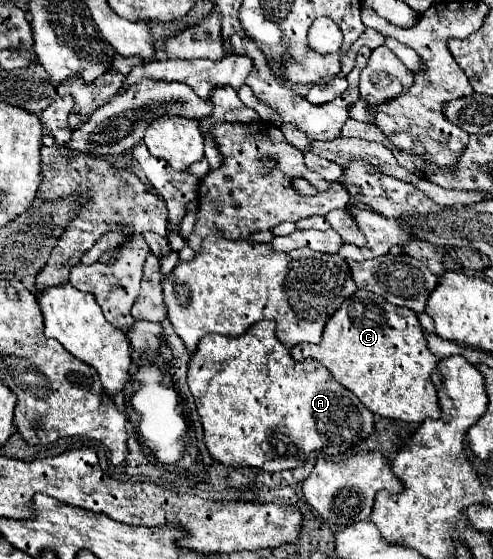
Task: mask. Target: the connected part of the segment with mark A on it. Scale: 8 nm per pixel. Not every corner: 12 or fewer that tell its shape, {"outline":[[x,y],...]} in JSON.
{"outline":[[274,321],[206,335],[188,387],[226,467],[356,451],[374,413]]}

